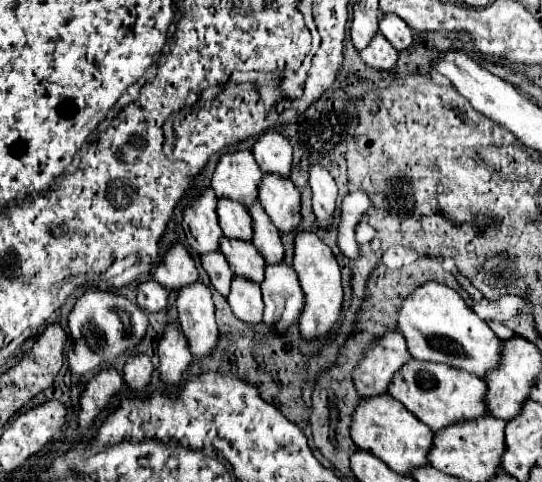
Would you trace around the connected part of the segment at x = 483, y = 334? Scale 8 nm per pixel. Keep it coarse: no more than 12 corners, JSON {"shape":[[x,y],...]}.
{"shape":[[441,283],[399,311],[415,359],[485,377],[505,341]]}

